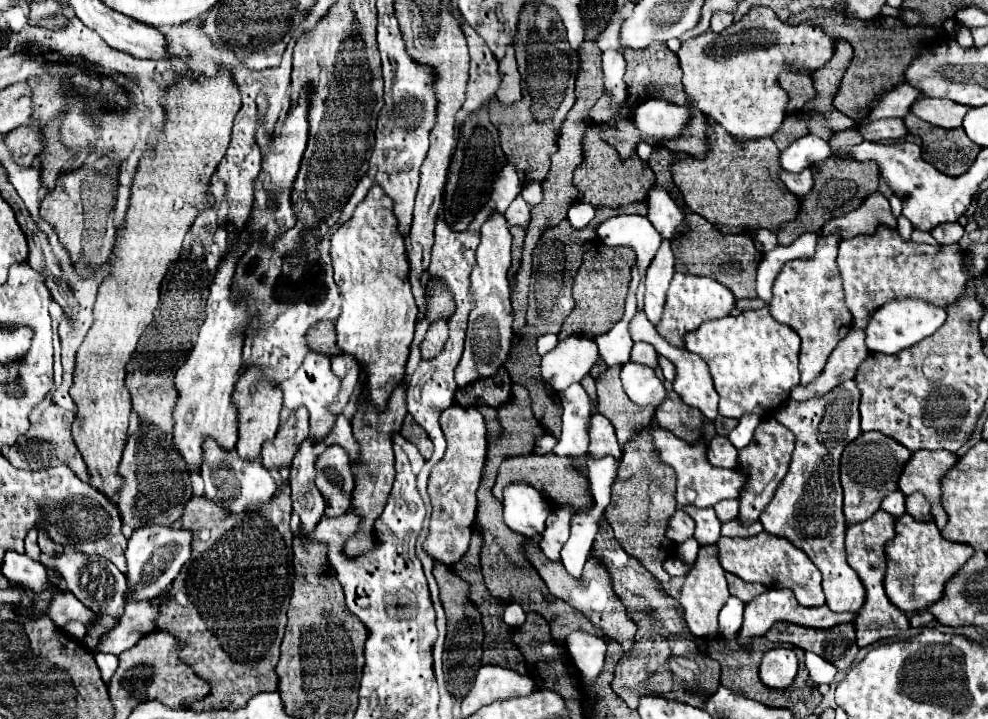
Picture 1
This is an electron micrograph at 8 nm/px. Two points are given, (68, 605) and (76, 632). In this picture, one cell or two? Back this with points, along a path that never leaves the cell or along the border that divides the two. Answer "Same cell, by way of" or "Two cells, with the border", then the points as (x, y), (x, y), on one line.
Two cells, with the border (61, 628), (64, 627), (64, 623), (67, 623), (69, 620), (82, 622), (87, 628)

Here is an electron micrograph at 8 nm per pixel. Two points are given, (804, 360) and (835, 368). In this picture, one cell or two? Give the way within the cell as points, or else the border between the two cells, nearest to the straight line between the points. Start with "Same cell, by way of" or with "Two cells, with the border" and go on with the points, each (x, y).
Two cells, with the border (800, 383), (802, 385), (808, 384), (815, 380), (819, 374), (822, 374), (831, 352), (852, 327)

